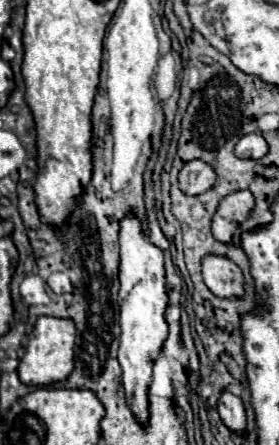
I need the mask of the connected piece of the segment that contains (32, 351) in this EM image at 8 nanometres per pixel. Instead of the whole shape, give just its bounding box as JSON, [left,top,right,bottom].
[19,316,75,386]

